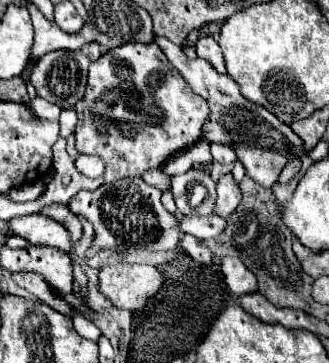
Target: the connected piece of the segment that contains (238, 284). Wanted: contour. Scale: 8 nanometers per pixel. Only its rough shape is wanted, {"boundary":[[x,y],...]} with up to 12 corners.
{"boundary":[[223,258],[221,272],[235,296],[257,292],[255,274],[239,258]]}

